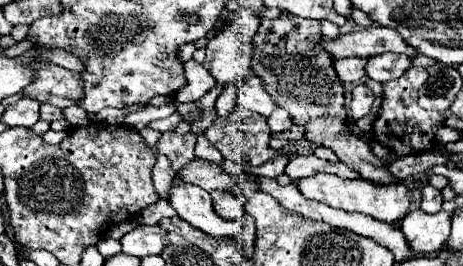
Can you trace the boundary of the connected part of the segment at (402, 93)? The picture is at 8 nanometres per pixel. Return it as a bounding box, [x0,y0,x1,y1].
[373,67,441,157]

